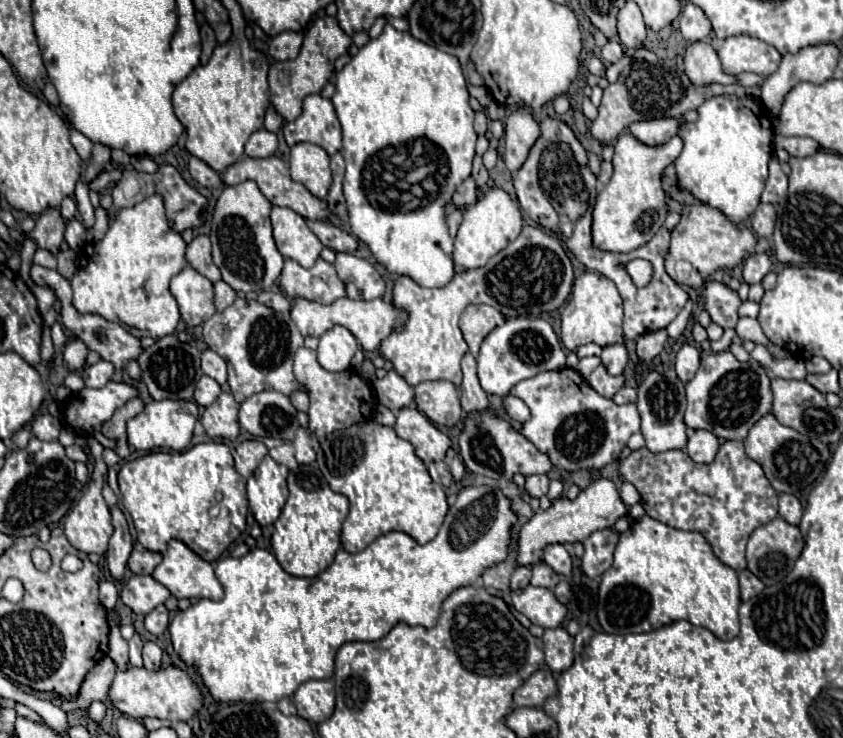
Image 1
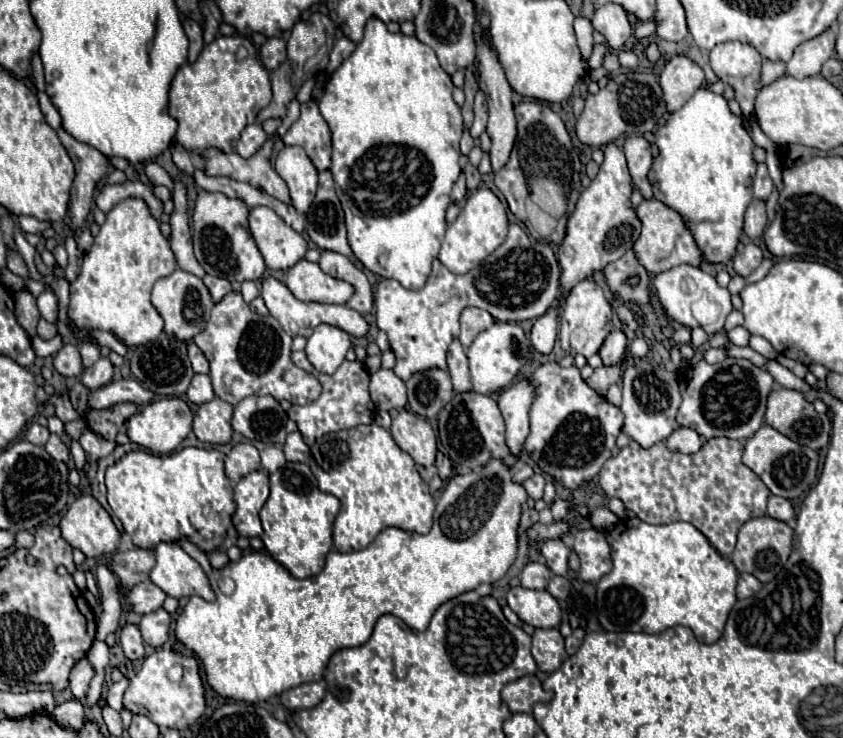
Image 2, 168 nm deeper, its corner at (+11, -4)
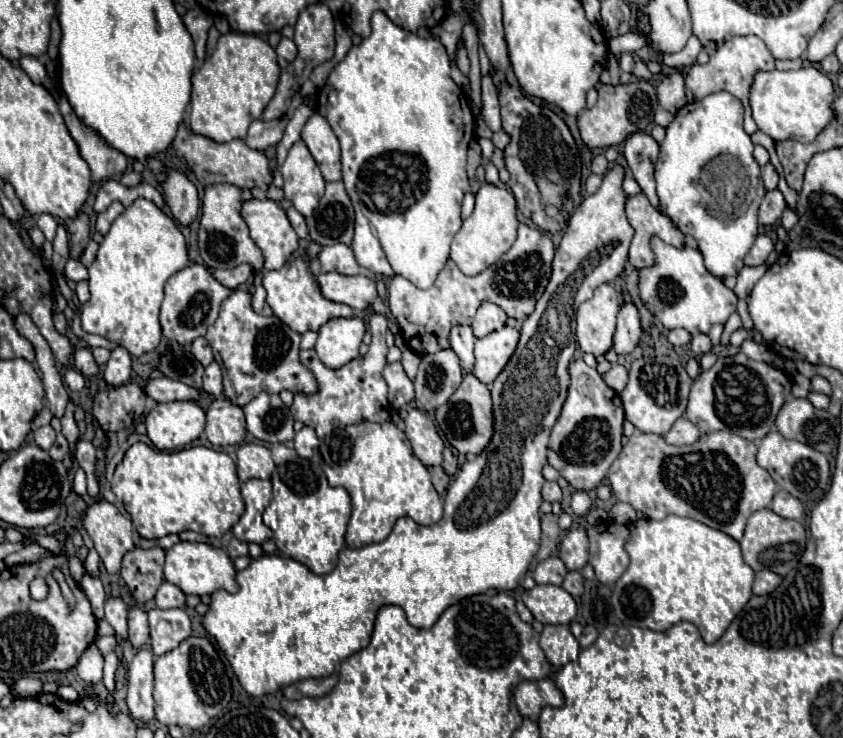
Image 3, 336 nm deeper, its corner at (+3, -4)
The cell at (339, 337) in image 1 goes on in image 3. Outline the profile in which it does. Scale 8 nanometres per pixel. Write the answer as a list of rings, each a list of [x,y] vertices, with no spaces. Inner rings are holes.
[[[331,318],[319,330],[319,344],[315,344],[315,352],[319,348],[319,358],[325,366],[341,368],[359,356],[363,334],[363,318]]]

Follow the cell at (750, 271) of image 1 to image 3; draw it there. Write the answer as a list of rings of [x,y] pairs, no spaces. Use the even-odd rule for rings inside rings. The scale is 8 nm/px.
[[[767,234],[757,236],[753,248],[751,248],[749,254],[745,256],[745,264],[747,264],[747,266],[761,266],[761,264],[765,264],[767,256],[771,254],[771,250],[773,250],[773,240],[771,240]]]

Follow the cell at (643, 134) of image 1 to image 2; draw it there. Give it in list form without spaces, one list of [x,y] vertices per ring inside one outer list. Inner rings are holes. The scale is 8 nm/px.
[[[627,136],[625,144],[623,144],[623,152],[627,156],[627,164],[629,164],[629,172],[631,172],[635,188],[639,188],[643,198],[651,200],[653,190],[651,190],[651,184],[647,180],[647,174],[649,174],[651,164],[653,164],[651,144],[643,136]]]

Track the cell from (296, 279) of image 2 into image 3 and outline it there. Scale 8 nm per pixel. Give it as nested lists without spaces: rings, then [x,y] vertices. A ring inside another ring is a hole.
[[[329,272],[329,274],[319,274],[317,280],[325,298],[347,304],[357,312],[371,308],[373,300],[377,298],[375,280],[365,274],[343,276],[337,272]]]

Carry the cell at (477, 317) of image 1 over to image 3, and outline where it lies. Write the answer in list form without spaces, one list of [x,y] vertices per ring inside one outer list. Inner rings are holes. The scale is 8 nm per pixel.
[[[483,302],[477,310],[477,316],[473,320],[473,334],[477,338],[481,336],[487,336],[499,328],[503,328],[507,322],[507,314],[493,302]]]

